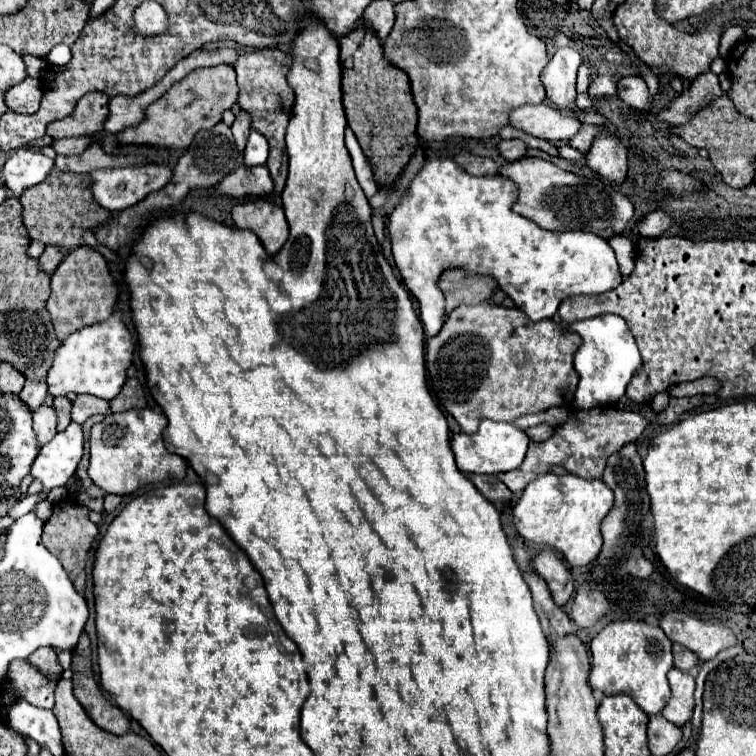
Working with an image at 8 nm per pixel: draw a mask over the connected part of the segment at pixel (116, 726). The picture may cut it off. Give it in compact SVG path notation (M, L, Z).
M84 631L76 649L72 651L72 683L74 683L74 695L84 707L84 711L90 715L90 719L102 727L108 733L124 735L130 731L128 717L114 705L108 703L102 689L98 687L94 673L92 673L92 649L88 633Z

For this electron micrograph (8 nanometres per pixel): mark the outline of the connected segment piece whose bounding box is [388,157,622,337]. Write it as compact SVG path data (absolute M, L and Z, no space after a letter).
M438 157L422 167L420 175L412 179L408 191L402 195L402 201L392 211L388 231L392 239L394 263L404 279L404 285L420 305L420 319L428 337L434 337L442 329L446 317L446 299L438 287L440 275L446 269L464 267L466 271L492 275L500 289L504 289L532 321L552 317L562 299L570 295L604 293L622 283L622 275L608 241L585 231L572 231L572 235L546 231L534 221L512 211L516 195L518 185L512 179L500 175L472 177L452 157Z

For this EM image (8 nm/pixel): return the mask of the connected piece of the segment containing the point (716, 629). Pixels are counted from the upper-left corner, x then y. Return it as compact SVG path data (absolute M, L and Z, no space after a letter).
M670 611L660 619L662 631L670 641L688 647L700 661L714 659L720 651L736 647L738 639L732 629L700 621L680 611Z

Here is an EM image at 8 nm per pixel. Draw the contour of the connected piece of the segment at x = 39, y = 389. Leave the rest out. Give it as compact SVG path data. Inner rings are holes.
M28 379L26 385L24 385L24 389L22 389L22 393L20 393L20 399L34 411L34 409L38 409L38 407L44 403L46 393L48 393L46 381L38 381L38 383L34 383L34 381Z

